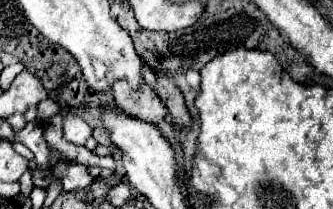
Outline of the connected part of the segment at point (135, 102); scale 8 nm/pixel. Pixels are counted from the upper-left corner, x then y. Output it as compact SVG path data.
M120 80L112 84L112 94L114 94L116 106L122 108L124 112L134 114L136 118L158 124L166 116L166 108L162 100L146 82L140 84L140 88L136 90L126 80Z

